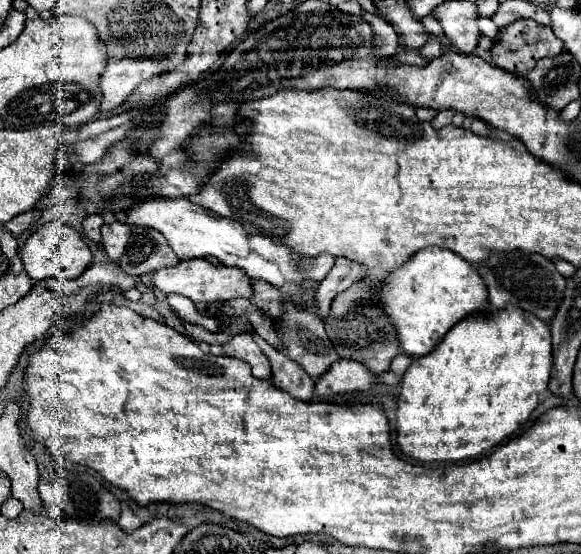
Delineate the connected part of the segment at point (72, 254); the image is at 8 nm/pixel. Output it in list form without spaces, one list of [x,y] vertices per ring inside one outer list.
[[[53,220],[43,224],[35,234],[31,234],[25,242],[25,246],[19,252],[19,258],[23,260],[23,266],[27,270],[27,274],[39,282],[45,278],[79,278],[79,274],[83,274],[83,270],[87,270],[89,262],[91,262],[91,250],[87,246],[87,242],[83,240],[83,236],[73,230],[69,224],[61,222],[61,220]]]

